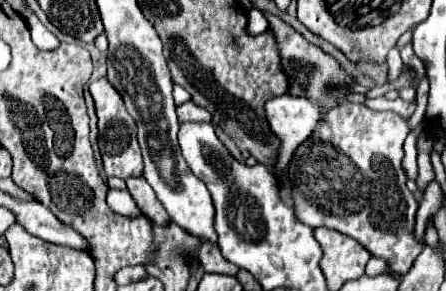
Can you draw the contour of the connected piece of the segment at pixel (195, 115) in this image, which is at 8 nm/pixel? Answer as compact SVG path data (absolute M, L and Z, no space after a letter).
M187 101L183 105L177 107L177 115L179 115L179 121L211 121L211 113L199 105L195 105L193 101Z

